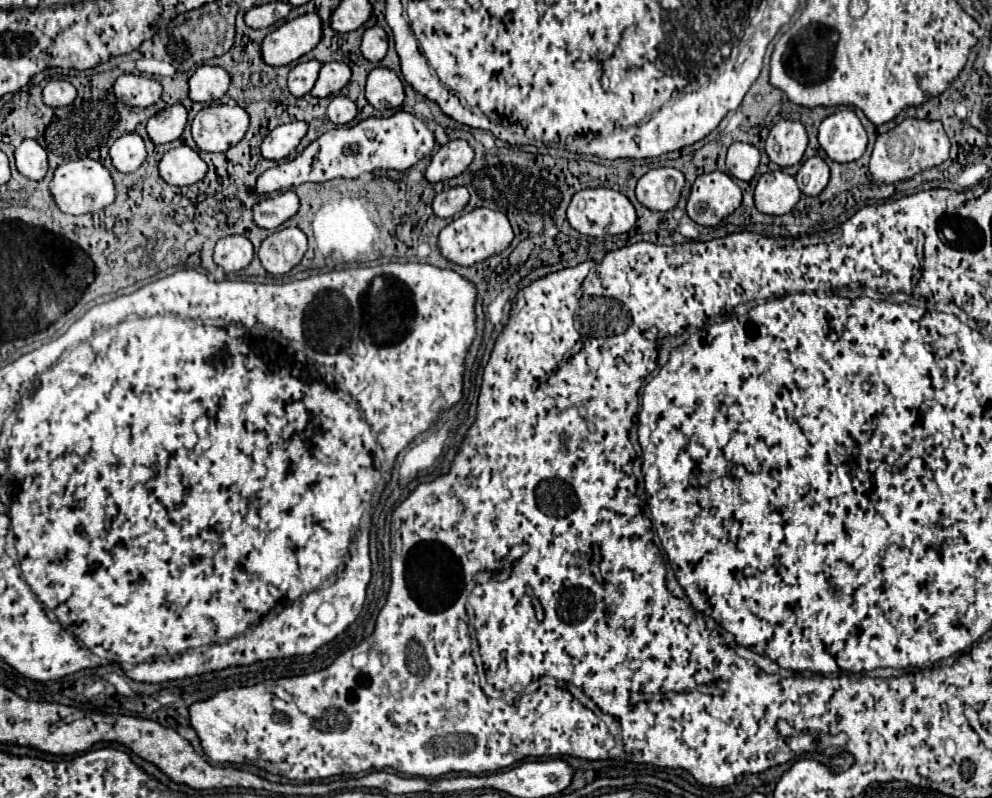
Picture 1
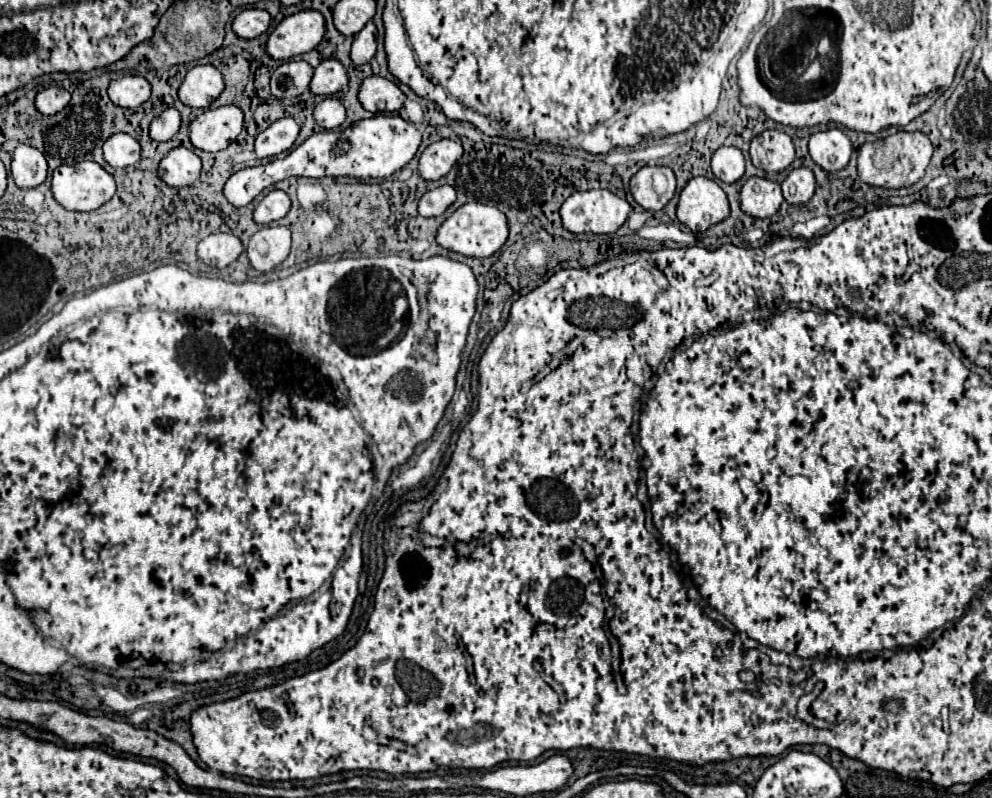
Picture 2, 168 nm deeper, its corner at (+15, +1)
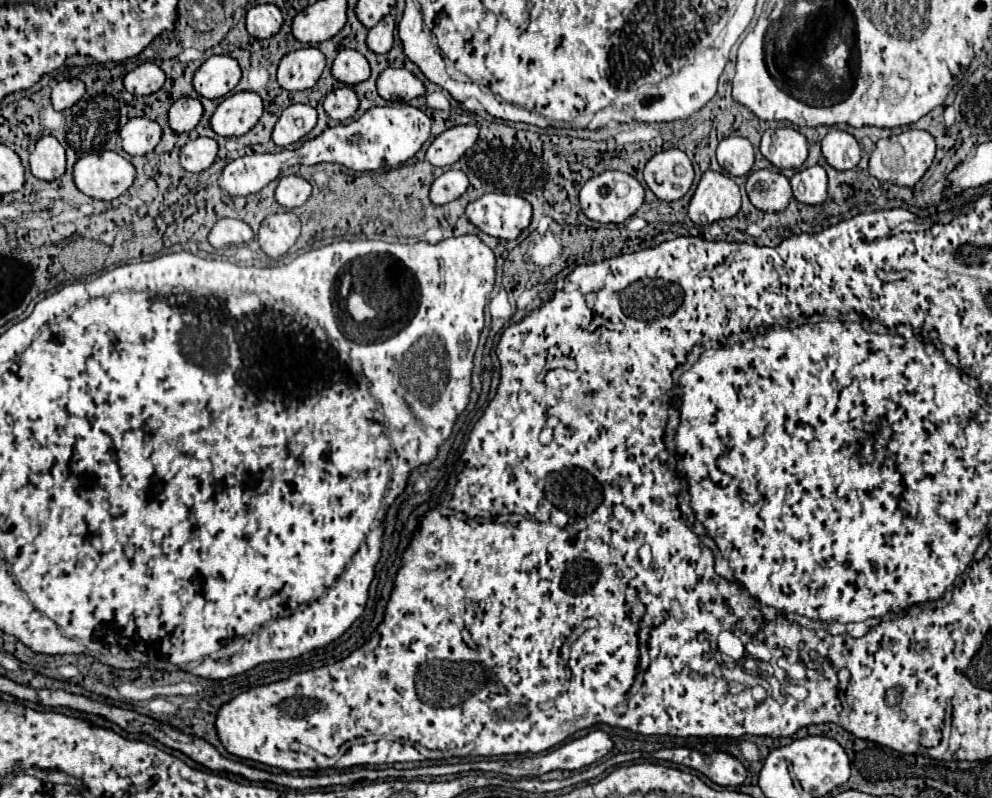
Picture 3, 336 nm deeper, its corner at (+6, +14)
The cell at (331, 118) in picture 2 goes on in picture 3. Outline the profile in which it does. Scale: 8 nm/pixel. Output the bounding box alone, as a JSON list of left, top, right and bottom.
[323,87,359,121]

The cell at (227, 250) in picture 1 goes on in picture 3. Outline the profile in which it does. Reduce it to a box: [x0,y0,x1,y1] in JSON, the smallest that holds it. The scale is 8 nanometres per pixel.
[209,219,253,249]

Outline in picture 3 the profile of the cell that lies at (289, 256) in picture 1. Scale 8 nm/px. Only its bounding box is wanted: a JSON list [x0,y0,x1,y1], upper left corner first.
[259,211,301,257]

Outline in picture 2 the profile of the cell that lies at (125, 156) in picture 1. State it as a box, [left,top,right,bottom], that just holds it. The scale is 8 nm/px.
[104,134,140,168]

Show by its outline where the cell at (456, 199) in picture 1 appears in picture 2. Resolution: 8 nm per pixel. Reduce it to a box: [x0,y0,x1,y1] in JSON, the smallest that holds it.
[418,186,456,216]

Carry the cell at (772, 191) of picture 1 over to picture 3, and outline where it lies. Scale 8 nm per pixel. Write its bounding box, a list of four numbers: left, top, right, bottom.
[745,169,793,213]

